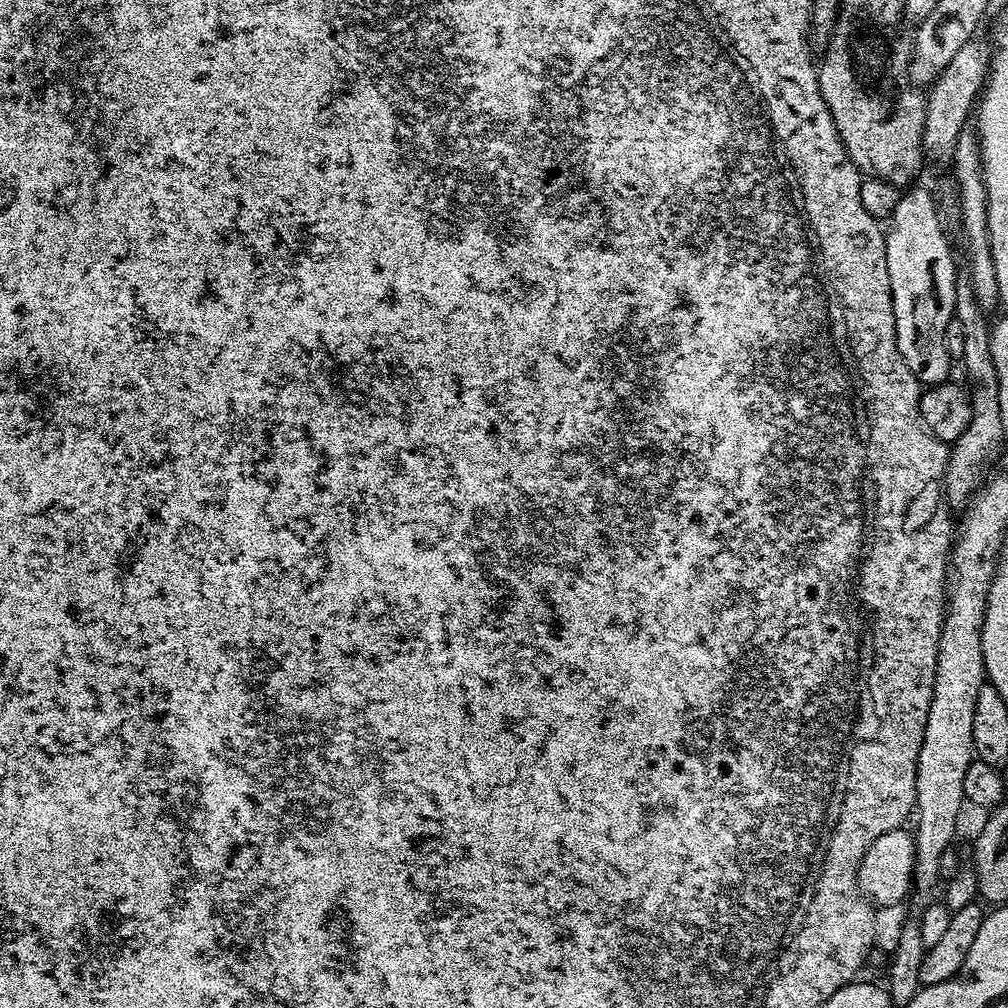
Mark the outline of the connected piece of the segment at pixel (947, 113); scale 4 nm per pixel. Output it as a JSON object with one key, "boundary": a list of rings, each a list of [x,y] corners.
{"boundary":[[[973,38],[954,54],[950,66],[942,70],[935,84],[931,85],[927,93],[928,114],[924,127],[924,155],[929,161],[937,160],[947,165],[952,158],[952,150],[956,146],[956,139],[965,131],[968,115],[973,115],[974,105],[986,84],[986,77],[990,71],[990,44],[981,38]]]}

